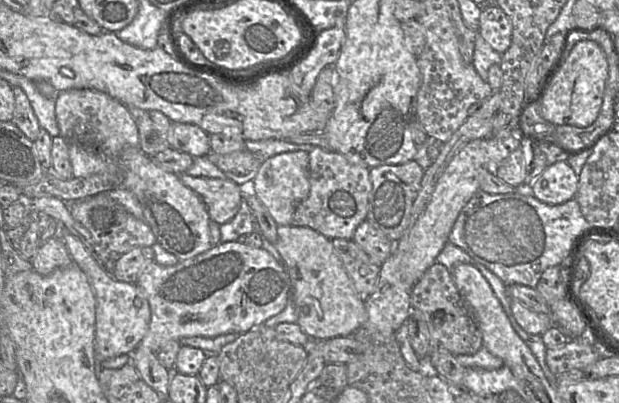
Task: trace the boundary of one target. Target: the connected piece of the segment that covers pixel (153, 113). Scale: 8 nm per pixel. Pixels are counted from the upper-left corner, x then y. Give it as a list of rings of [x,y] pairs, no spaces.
[[[129,108],[138,129],[137,147],[148,157],[165,151],[169,146],[171,121],[157,110]]]

